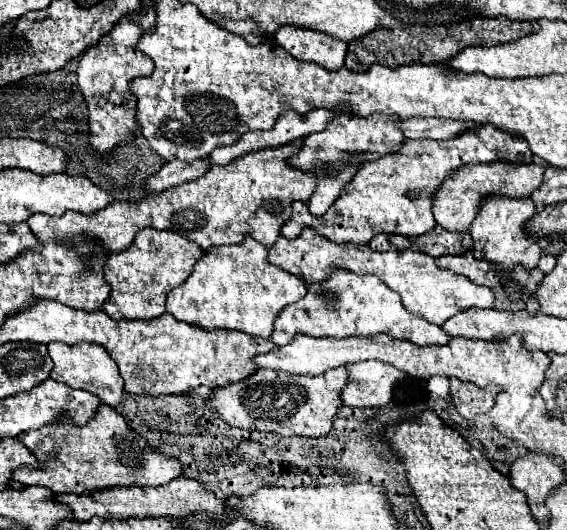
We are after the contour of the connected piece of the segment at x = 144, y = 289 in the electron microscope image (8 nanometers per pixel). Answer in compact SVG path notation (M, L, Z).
M143 229L135 235L133 243L119 253L107 255L103 265L103 275L111 285L111 293L103 303L103 311L119 321L119 319L153 319L165 313L167 293L191 275L193 265L203 257L201 247L197 243L173 233L173 231L157 231Z

